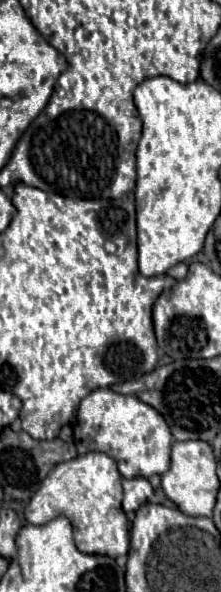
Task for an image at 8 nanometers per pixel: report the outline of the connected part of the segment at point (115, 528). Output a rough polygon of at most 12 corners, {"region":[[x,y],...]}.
{"region":[[105,453],[59,463],[25,507],[65,515],[87,555],[129,551],[117,465]]}

